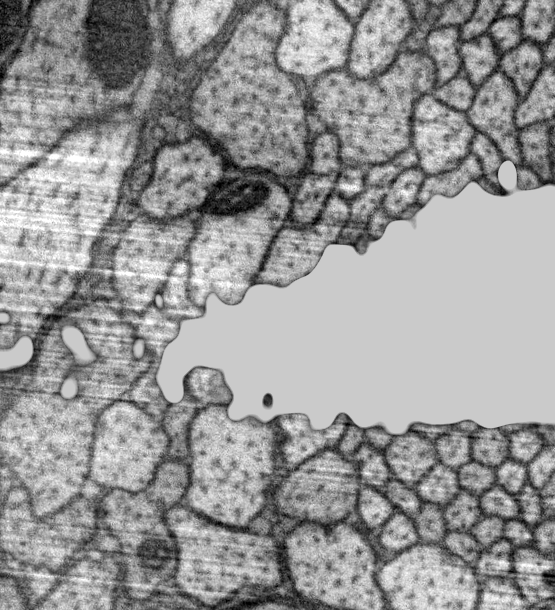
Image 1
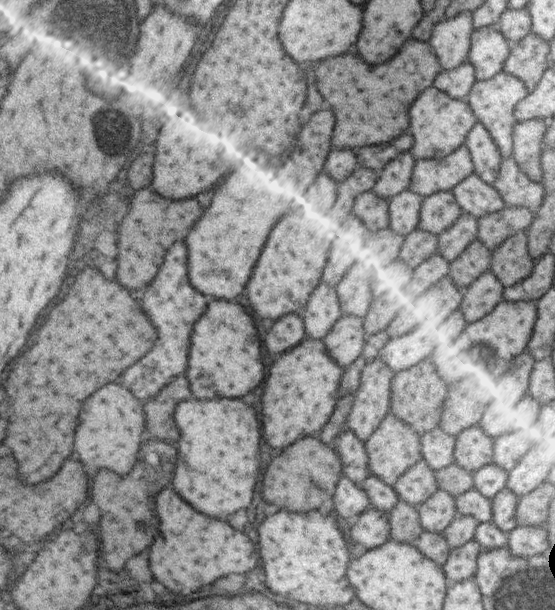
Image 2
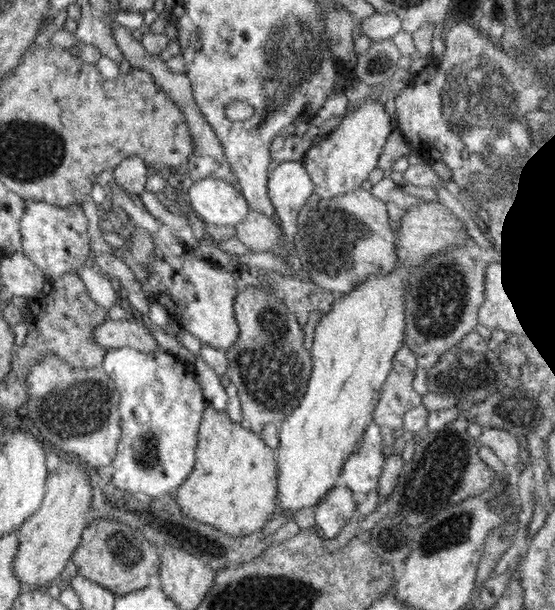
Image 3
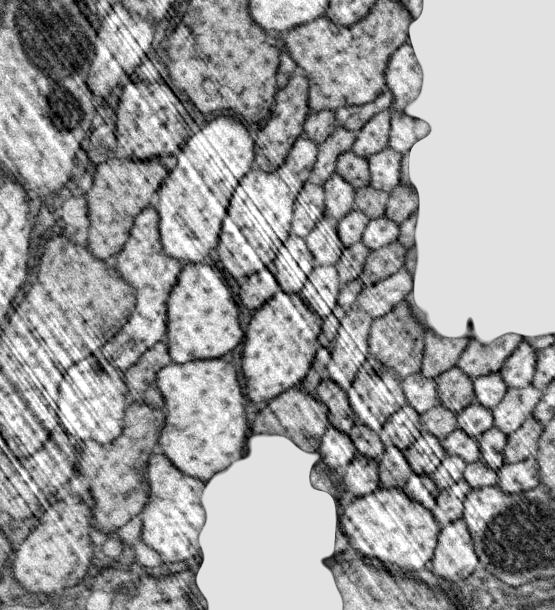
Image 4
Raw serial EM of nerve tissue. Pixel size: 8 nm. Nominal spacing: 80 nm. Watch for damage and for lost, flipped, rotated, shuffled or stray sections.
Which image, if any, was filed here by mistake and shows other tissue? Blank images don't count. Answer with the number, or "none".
3

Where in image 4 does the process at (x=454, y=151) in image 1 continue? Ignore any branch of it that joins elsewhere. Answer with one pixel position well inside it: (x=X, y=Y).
(x=416, y=79)

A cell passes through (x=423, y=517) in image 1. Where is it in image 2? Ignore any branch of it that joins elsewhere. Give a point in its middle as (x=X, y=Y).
(x=403, y=520)

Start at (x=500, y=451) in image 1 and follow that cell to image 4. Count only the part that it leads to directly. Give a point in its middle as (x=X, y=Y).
(x=454, y=388)

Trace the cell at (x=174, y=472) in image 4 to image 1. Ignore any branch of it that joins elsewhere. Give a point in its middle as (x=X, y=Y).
(x=215, y=561)

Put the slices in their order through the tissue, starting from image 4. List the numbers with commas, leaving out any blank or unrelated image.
4, 2, 1

